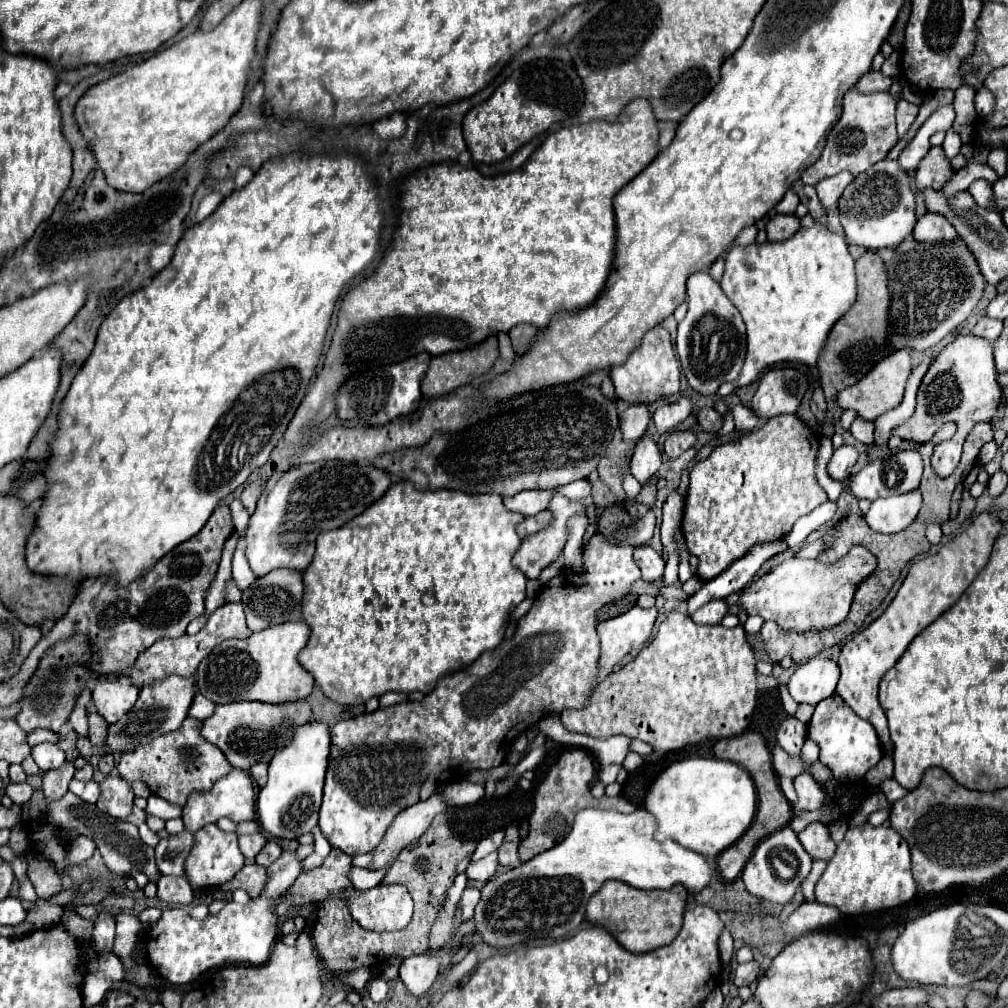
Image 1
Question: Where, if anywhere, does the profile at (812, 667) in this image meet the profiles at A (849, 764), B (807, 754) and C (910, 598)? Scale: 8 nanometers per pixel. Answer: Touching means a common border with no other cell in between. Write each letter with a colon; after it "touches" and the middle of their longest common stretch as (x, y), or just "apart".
A: touches (824, 699)
B: apart
C: touches (839, 676)

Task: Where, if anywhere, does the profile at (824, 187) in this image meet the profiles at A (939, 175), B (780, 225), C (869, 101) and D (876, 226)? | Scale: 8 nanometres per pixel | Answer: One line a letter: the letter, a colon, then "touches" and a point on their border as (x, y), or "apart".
A: apart
B: apart
C: touches (834, 175)
D: touches (843, 191)

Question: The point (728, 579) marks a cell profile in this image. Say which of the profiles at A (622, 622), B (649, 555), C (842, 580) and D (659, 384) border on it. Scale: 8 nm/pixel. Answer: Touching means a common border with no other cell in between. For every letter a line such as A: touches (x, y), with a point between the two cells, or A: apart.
A: apart
B: apart
C: touches (747, 584)
D: apart

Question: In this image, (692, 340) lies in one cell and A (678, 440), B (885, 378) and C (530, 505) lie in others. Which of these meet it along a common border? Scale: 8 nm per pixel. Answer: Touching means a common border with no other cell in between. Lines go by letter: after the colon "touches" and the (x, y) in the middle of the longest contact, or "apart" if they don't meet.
A: apart
B: apart
C: apart

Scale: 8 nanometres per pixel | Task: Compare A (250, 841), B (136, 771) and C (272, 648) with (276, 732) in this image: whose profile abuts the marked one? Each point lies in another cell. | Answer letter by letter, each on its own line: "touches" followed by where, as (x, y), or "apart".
A: apart
B: touches (224, 755)
C: touches (261, 701)

